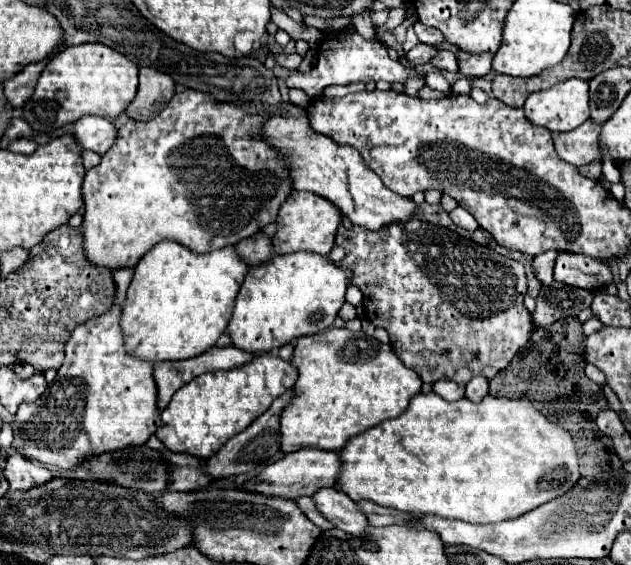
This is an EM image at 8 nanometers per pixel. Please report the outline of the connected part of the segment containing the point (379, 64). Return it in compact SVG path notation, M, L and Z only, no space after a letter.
M351 31L345 35L333 35L327 37L319 47L317 63L311 71L291 71L285 79L285 85L289 89L301 89L309 97L319 97L325 87L329 85L349 85L349 83L369 83L369 81L389 81L389 83L405 83L409 77L409 71L399 63L389 59L387 47L381 41L365 41L359 33Z

